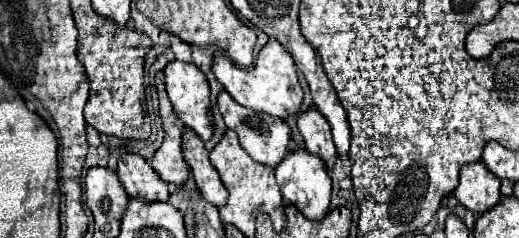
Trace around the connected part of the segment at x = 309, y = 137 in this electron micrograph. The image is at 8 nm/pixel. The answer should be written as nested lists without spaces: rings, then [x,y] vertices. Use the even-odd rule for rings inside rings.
[[[310,107],[306,113],[298,115],[298,129],[304,137],[306,149],[314,155],[320,155],[322,161],[332,167],[336,161],[336,147],[332,143],[330,125],[324,115],[316,107]]]

